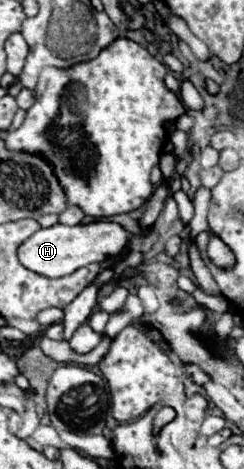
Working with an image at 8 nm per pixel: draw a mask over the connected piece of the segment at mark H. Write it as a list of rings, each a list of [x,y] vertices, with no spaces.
[[[97,221],[75,227],[57,223],[53,227],[39,229],[29,239],[25,239],[17,249],[17,259],[25,269],[35,271],[43,277],[65,277],[89,263],[101,263],[107,257],[117,257],[125,245],[127,245],[127,231],[117,223]]]

